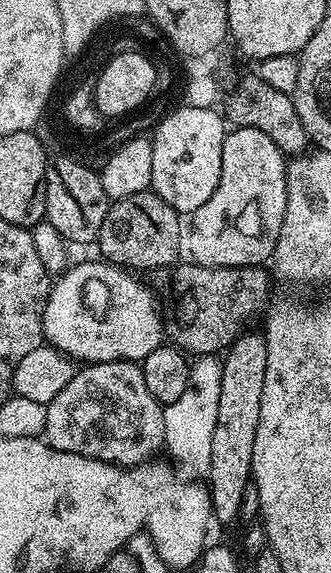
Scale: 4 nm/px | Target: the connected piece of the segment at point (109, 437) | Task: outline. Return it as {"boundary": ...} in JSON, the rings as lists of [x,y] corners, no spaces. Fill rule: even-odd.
{"boundary":[[[135,361],[87,363],[75,371],[72,382],[46,405],[44,439],[51,448],[66,454],[80,454],[120,468],[132,468],[163,447],[166,435],[162,410],[163,405],[148,394],[144,374]]]}

